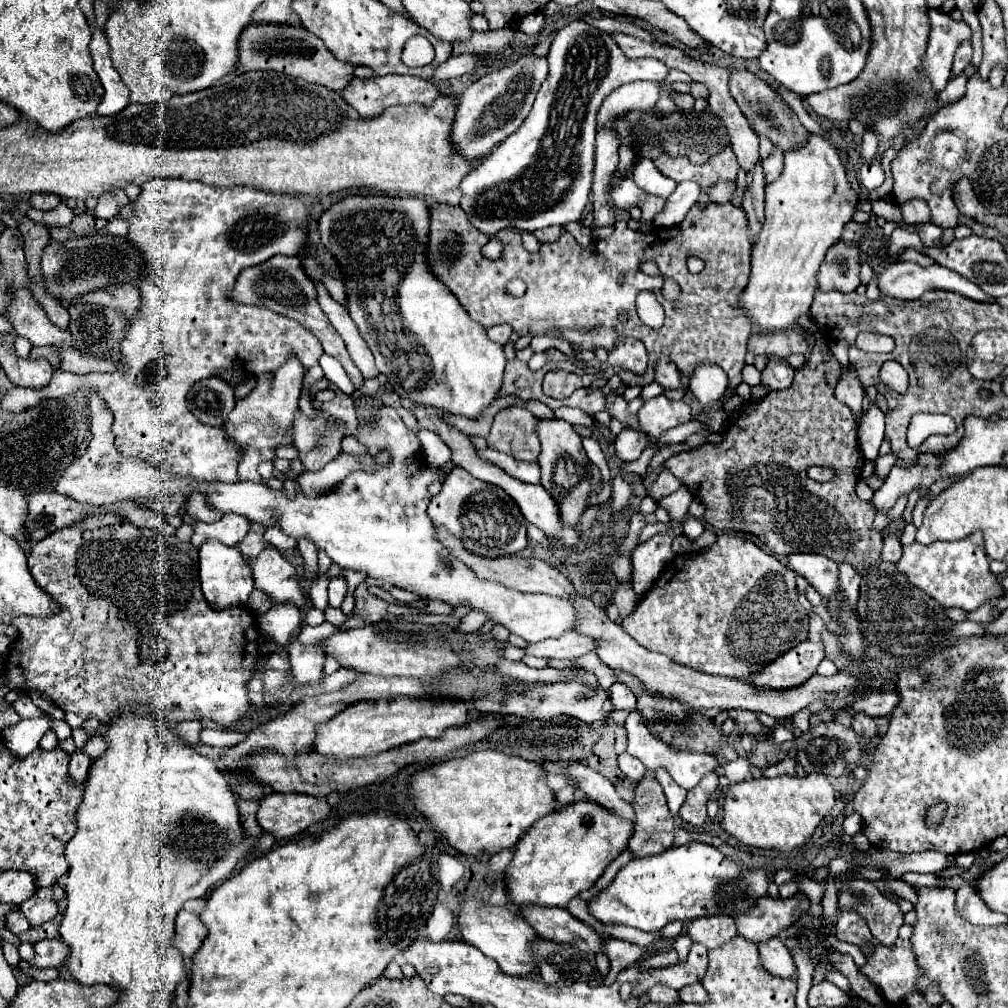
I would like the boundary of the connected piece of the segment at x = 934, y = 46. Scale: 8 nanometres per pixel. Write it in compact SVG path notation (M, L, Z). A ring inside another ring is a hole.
M928 10L928 18L930 18L930 42L928 42L926 56L922 58L920 74L930 80L934 92L940 92L946 88L950 80L950 68L952 68L956 46L962 40L968 40L970 36L972 36L972 48L974 48L972 64L980 66L982 34L972 34L966 22L956 22L948 14L942 14L938 10Z

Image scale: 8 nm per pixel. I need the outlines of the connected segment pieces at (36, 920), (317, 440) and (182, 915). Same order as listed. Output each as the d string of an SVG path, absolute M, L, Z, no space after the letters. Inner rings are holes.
M34 894L20 904L20 912L28 918L30 926L40 926L58 914L58 904L54 900L42 900Z
M302 412L296 414L294 422L294 446L300 450L300 460L306 470L318 472L330 460L340 454L340 442L344 434L326 424L322 414L316 418L306 418Z
M180 910L176 916L176 934L174 946L182 952L184 958L192 958L192 954L200 948L206 938L206 926L200 922L196 914Z

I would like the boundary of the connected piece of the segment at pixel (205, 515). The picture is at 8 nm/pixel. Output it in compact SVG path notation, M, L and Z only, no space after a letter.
M196 492L196 494L192 494L190 498L188 498L188 502L186 502L186 512L192 516L192 518L196 518L196 520L200 520L200 522L216 522L224 512L220 512L220 510L214 510L210 504L208 504L208 498L202 494L202 492Z

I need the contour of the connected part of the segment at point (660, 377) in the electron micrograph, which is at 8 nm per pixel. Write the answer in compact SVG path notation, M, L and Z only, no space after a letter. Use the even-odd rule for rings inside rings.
M662 358L662 360L656 364L656 382L658 382L664 390L682 390L680 372L676 370L676 364L670 362L668 358Z

